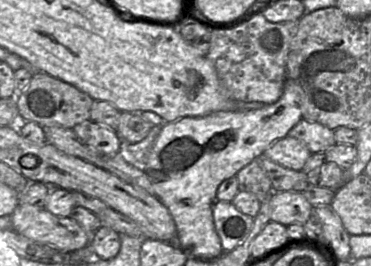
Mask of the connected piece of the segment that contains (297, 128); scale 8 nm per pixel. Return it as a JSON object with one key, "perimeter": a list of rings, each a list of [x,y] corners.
{"perimeter":[[[301,119],[301,121],[290,130],[288,136],[301,141],[312,154],[324,153],[336,144],[332,129],[304,119]]]}

